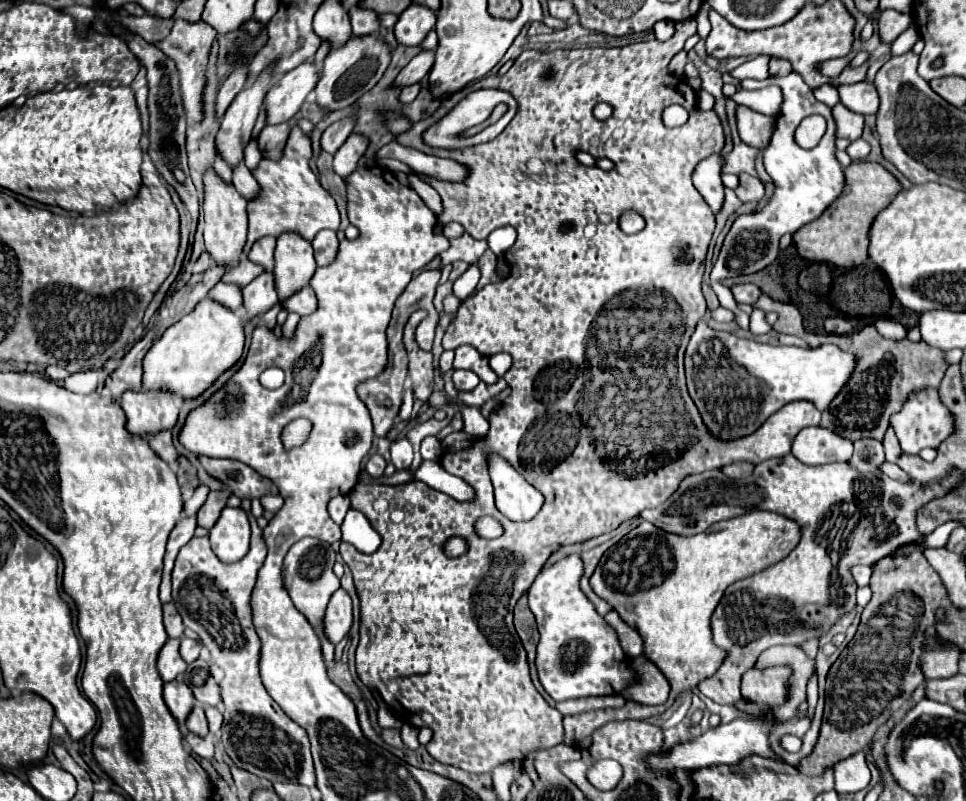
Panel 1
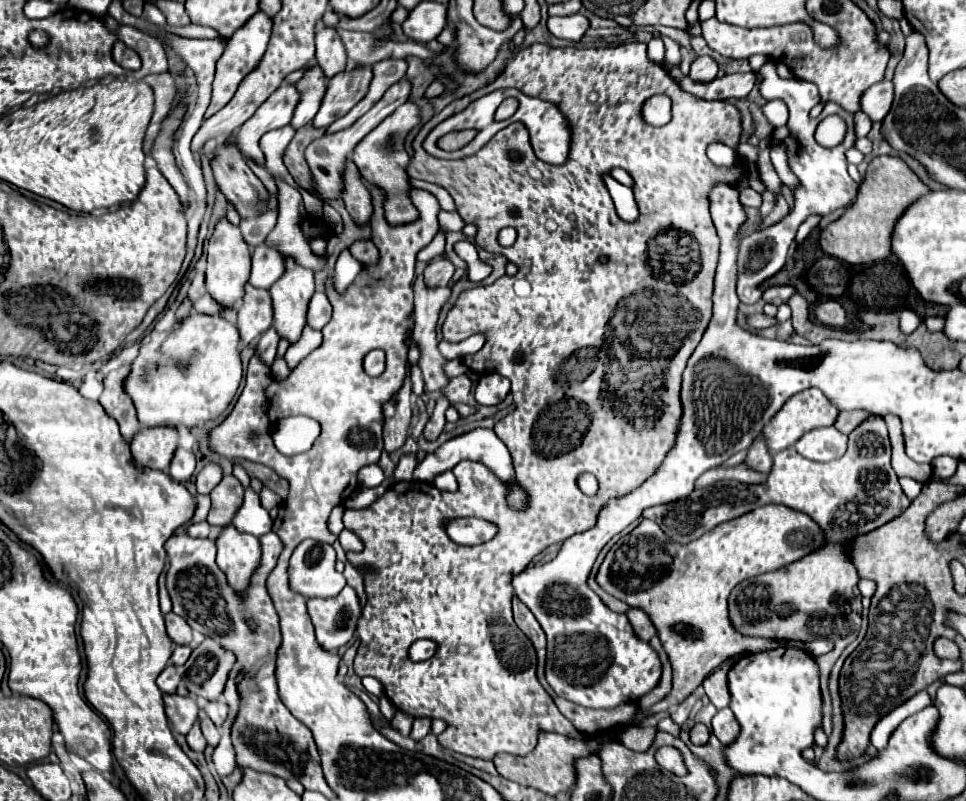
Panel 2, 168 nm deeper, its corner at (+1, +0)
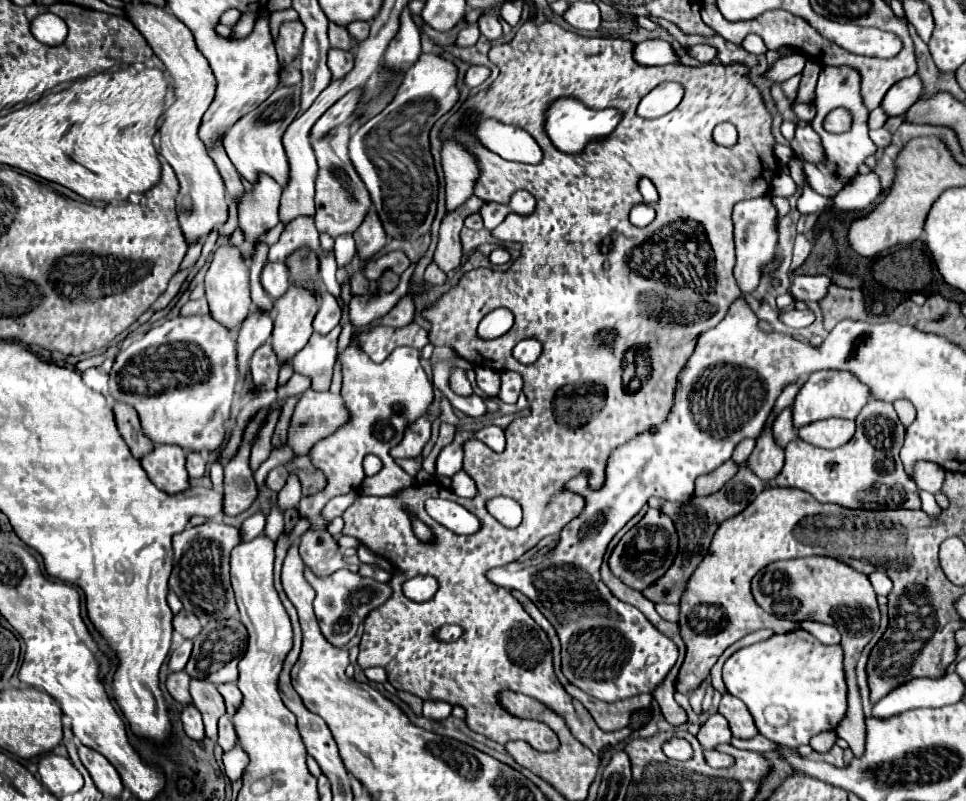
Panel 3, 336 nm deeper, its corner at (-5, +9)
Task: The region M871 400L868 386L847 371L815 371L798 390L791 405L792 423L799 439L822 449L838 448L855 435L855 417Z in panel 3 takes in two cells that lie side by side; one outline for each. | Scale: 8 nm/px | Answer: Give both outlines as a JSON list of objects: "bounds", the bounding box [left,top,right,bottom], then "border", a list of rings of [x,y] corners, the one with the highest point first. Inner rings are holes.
[{"bounds":[791,371,871,431],"border":[[[815,371],[798,390],[791,405],[792,423],[798,431],[804,425],[824,419],[841,418],[855,420],[865,405],[871,400],[868,386],[858,381],[855,375],[847,371]]]},{"bounds":[797,418,855,449],"border":[[[831,418],[804,425],[797,431],[799,439],[822,449],[838,448],[855,435],[855,420]]]}]

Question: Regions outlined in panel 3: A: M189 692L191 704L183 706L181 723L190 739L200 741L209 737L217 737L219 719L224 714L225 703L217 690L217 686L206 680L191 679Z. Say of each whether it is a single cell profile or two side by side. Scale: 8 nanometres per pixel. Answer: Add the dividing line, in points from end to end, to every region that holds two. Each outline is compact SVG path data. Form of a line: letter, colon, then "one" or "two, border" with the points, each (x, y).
A: two, border (191, 704), (200, 714), (205, 736)

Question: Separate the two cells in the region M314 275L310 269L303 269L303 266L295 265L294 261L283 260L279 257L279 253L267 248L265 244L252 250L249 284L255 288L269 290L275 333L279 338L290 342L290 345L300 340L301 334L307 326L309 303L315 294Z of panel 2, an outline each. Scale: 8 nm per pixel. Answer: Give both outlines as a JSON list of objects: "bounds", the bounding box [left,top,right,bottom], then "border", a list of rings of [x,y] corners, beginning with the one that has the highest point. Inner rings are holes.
[{"bounds":[249,244,285,290],"border":[[[265,244],[258,246],[251,253],[251,274],[249,284],[255,288],[269,290],[285,273],[285,260]]]},{"bounds":[270,260,315,345],"border":[[[285,260],[285,273],[270,288],[273,327],[279,338],[293,345],[307,326],[310,299],[315,294],[314,273]]]}]

